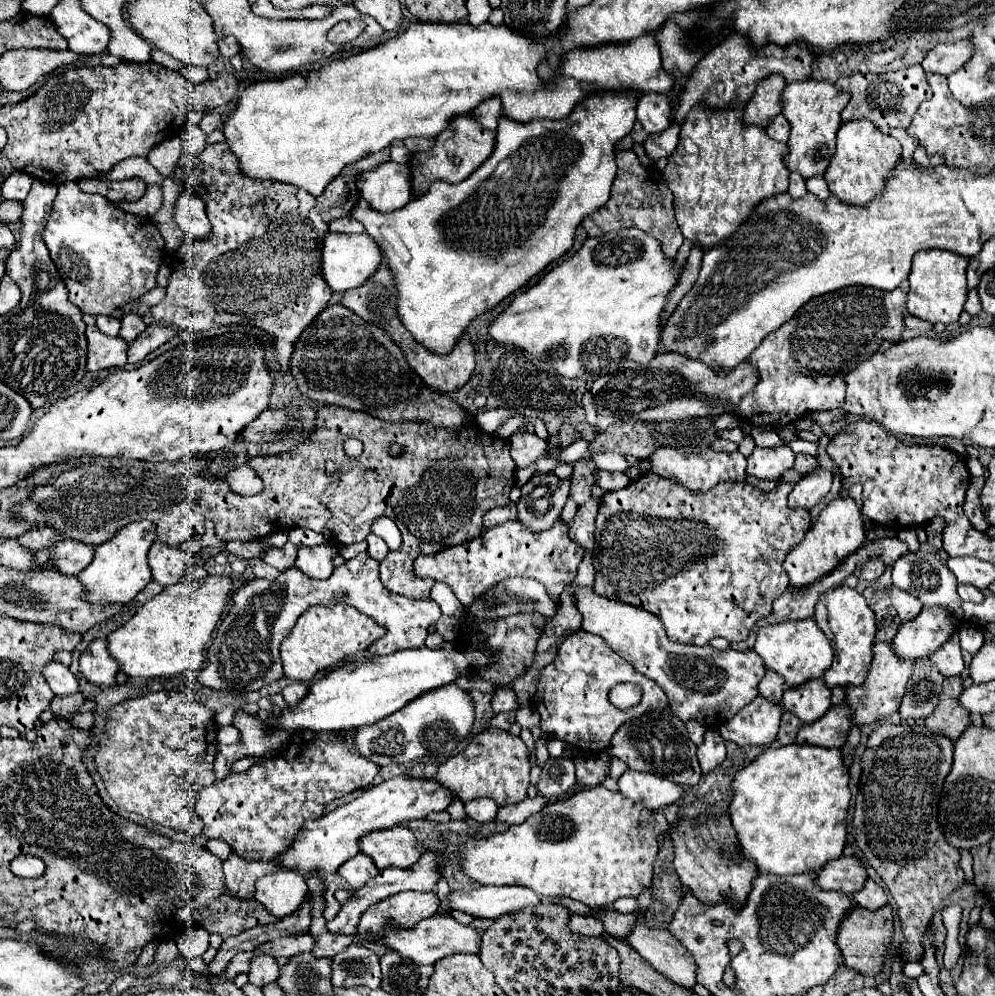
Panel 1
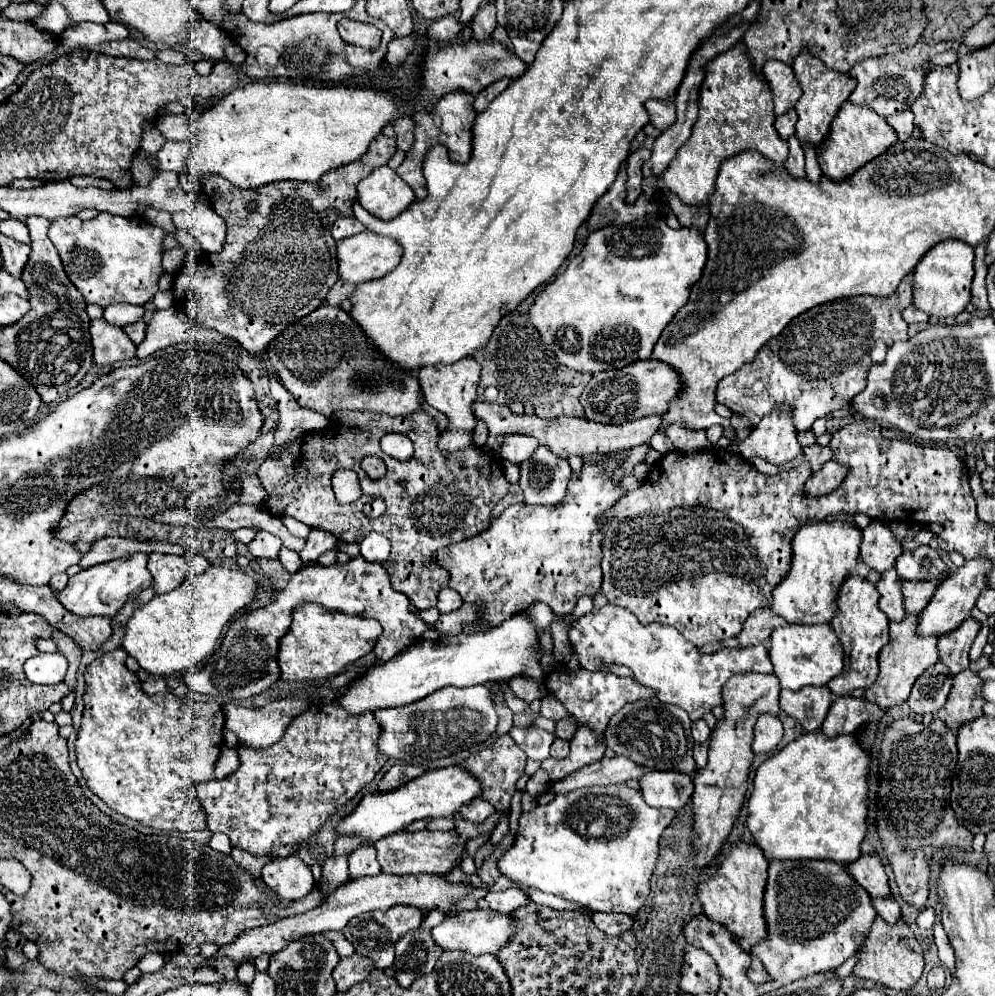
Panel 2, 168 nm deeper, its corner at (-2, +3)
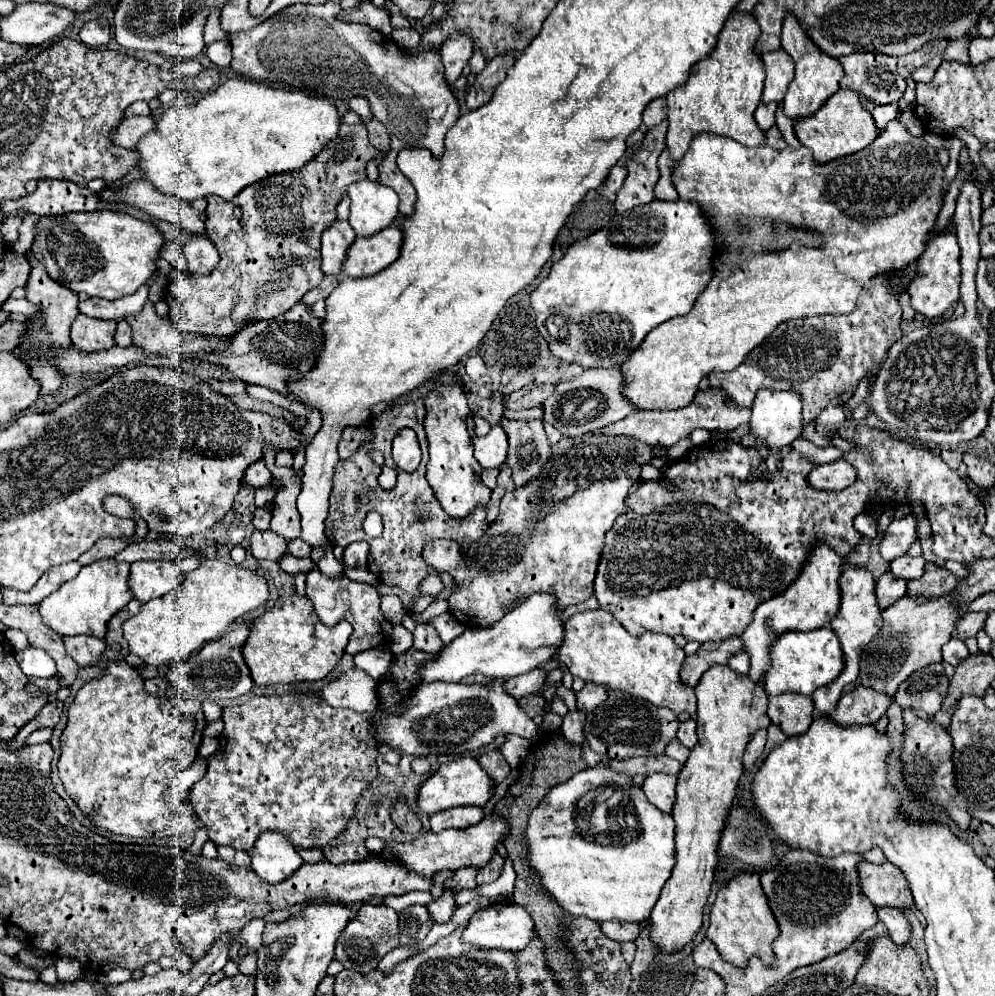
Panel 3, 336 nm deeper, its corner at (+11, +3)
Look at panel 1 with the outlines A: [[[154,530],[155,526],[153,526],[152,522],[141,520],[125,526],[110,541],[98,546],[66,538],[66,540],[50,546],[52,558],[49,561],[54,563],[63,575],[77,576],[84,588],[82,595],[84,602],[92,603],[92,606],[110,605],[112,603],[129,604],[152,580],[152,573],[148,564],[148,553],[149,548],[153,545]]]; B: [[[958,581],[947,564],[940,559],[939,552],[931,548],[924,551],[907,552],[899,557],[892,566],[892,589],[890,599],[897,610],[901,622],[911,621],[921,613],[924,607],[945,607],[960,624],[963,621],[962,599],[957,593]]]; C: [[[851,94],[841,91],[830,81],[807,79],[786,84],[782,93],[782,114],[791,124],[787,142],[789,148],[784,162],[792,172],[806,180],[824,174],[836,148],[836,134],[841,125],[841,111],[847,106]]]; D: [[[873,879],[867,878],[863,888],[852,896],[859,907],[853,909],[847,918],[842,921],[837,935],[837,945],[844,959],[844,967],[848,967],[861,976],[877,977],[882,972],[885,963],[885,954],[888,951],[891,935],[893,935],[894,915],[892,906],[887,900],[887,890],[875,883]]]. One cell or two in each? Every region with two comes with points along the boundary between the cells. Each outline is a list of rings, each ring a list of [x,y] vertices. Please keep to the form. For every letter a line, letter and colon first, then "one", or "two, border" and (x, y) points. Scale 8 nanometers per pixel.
A: two, border (97, 546), (90, 563), (75, 575)
B: two, border (892, 586), (912, 594), (923, 607)
C: one
D: two, border (888, 905), (876, 910), (869, 910), (859, 906)

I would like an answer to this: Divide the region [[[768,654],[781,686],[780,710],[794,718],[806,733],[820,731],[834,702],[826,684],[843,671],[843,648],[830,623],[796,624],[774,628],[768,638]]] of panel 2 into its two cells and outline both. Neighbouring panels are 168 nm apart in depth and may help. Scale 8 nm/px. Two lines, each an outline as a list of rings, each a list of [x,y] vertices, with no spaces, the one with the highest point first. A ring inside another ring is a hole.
[[[830,623],[796,624],[774,628],[768,638],[768,654],[781,689],[797,691],[804,686],[826,686],[843,671],[843,648]]]
[[[804,686],[801,690],[781,689],[780,710],[794,718],[806,733],[820,731],[834,702],[827,686]]]

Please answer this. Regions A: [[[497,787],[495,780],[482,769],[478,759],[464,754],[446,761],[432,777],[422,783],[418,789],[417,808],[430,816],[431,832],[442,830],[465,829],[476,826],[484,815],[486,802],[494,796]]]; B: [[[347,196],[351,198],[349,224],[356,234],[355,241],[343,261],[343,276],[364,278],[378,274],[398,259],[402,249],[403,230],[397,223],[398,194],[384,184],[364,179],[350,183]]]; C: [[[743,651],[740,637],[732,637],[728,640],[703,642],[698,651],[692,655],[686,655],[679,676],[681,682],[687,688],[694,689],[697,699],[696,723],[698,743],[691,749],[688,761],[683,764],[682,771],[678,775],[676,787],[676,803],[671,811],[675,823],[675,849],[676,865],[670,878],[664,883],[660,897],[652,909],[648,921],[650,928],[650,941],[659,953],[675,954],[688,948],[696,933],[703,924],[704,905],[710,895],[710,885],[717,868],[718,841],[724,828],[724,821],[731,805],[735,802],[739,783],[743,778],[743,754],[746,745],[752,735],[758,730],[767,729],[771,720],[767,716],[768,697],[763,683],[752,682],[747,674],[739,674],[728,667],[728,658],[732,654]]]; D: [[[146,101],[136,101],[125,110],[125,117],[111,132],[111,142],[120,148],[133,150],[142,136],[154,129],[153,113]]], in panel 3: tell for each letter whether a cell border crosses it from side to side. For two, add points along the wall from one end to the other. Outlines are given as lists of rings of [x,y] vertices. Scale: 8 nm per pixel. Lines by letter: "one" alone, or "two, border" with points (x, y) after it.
A: two, border (482, 809), (478, 805), (456, 805), (442, 811), (437, 811), (430, 816)
B: two, border (395, 222), (366, 237), (356, 237)
C: two, border (726, 665), (714, 663), (699, 678), (693, 688)
D: two, border (152, 114), (138, 115), (125, 117)

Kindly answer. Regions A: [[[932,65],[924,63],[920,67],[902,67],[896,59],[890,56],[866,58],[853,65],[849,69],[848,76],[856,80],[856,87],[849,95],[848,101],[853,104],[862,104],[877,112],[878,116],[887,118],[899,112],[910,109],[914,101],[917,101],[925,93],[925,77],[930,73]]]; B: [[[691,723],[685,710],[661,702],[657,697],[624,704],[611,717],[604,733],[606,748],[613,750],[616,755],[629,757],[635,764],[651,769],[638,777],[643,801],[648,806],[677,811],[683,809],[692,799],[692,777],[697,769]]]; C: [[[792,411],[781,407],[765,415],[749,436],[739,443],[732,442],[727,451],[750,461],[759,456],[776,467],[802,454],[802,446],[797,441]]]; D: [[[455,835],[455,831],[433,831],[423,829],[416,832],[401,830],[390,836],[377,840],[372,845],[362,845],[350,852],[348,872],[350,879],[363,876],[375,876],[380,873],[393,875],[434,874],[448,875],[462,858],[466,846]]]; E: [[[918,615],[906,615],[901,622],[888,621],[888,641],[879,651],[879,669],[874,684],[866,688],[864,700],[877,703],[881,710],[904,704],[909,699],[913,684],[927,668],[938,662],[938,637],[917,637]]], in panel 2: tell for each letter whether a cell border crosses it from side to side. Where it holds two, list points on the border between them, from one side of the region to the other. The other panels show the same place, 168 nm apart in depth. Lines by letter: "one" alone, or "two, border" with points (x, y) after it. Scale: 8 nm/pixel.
A: one
B: two, border (651, 770), (681, 771), (692, 776)
C: one
D: two, border (372, 844), (376, 858), (381, 872)
E: one

